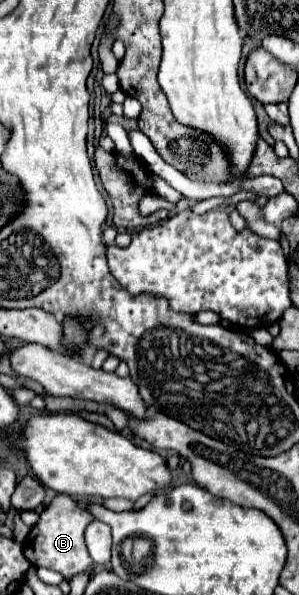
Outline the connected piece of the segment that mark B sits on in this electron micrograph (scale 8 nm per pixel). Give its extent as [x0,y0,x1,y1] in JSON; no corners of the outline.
[24,495,94,579]

